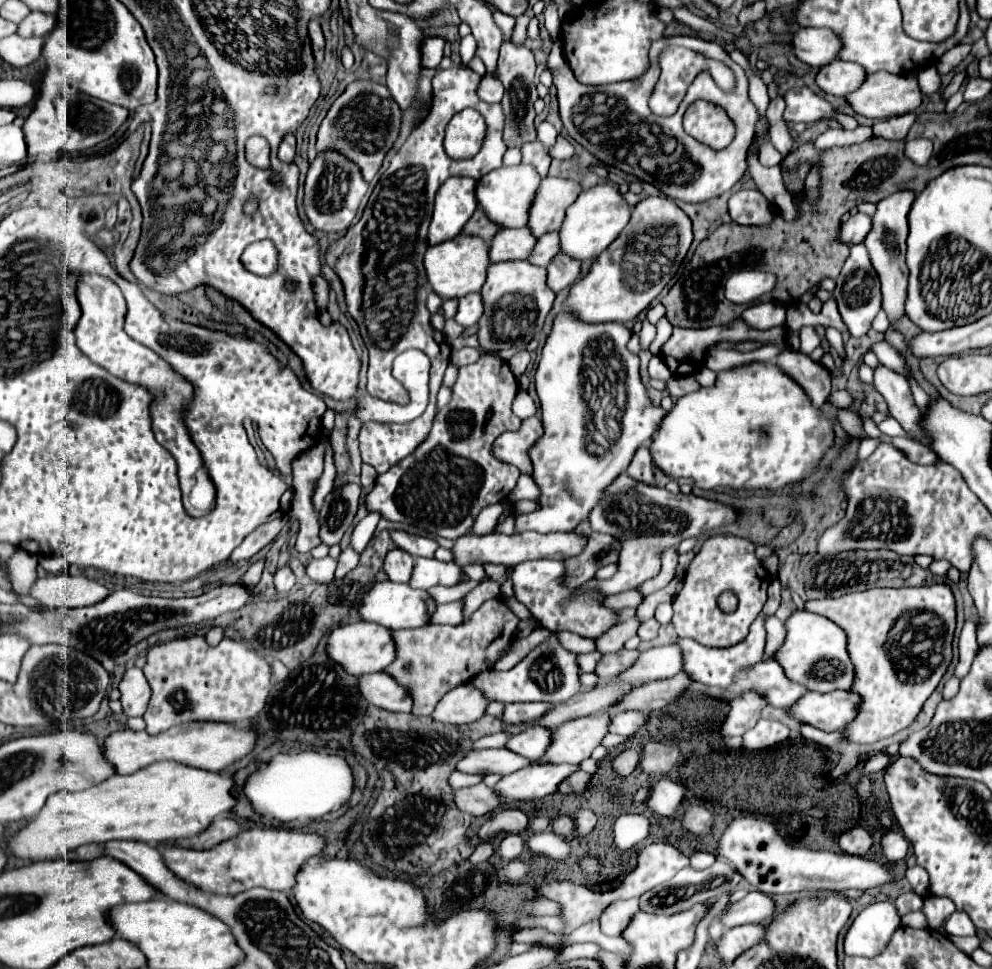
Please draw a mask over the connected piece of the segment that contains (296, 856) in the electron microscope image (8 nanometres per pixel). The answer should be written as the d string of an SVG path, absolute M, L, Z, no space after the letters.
M252 828L236 834L210 850L164 848L166 866L186 882L204 888L206 892L236 894L246 888L264 886L270 890L290 890L294 886L294 872L308 858L324 848L324 838L310 832L292 832L284 828Z

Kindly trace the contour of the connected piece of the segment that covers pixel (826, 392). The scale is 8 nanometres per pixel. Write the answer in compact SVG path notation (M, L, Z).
M782 352L776 362L780 364L780 368L790 374L790 378L794 378L810 396L814 406L822 406L828 396L830 396L830 372L814 362L810 356L800 354L800 352Z

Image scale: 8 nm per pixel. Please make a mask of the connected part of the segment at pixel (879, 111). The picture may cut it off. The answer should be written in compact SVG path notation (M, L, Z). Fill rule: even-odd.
M876 72L876 74L868 74L866 80L860 84L860 88L856 88L846 96L846 102L860 116L884 120L890 116L902 116L916 110L922 102L922 92L914 76L890 76L888 72Z

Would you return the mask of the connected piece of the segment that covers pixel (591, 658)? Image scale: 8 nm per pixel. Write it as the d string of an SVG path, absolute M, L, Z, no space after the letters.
M588 652L588 654L580 654L580 670L582 672L592 672L594 670L594 664L596 664L596 660L598 660L598 656L600 656L600 652Z

